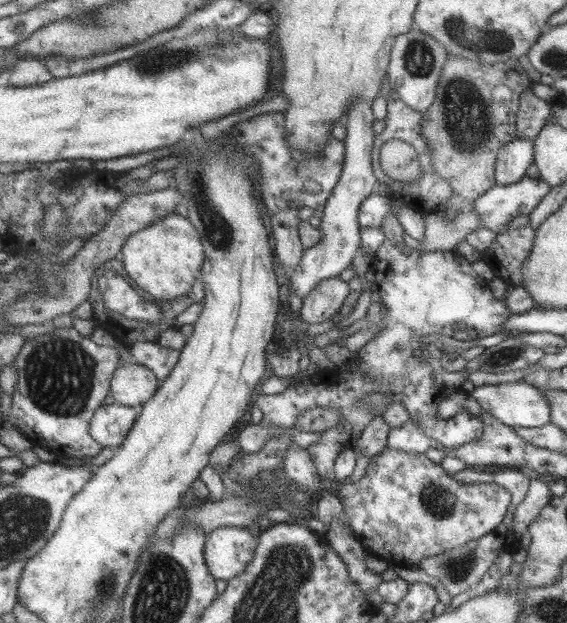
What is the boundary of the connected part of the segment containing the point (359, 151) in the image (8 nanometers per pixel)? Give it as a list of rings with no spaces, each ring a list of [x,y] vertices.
[[[355,100],[351,108],[347,110],[346,129],[347,135],[343,140],[345,147],[345,162],[337,184],[334,186],[331,196],[327,199],[323,209],[323,217],[320,218],[319,229],[323,231],[323,238],[315,246],[304,249],[301,261],[297,267],[289,273],[292,288],[305,299],[323,280],[340,277],[341,273],[350,266],[351,260],[361,248],[359,225],[359,208],[363,200],[373,194],[378,184],[372,167],[372,148],[376,134],[373,131],[373,111],[371,103],[367,100]]]

